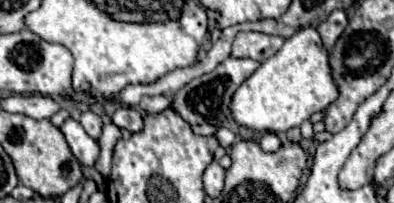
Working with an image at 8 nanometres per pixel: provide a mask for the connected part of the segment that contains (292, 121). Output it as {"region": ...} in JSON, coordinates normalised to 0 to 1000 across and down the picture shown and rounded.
{"region":[[[797,133],[746,163],[716,241],[660,310],[660,330],[599,438],[589,478],[589,576],[604,616],[650,645],[731,645],[756,626],[792,557],[827,537],[858,478],[858,419],[843,389],[838,261]]]}

